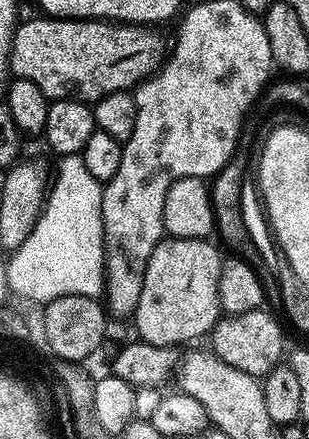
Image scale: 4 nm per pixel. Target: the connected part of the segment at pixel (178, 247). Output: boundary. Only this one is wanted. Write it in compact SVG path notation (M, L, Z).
M166 236L162 239L147 259L143 275L143 291L139 291L139 303L133 310L132 320L137 320L136 336L152 345L178 347L184 341L193 341L196 337L212 334L213 326L222 316L219 295L222 255L217 254L214 242L209 239L179 239Z

